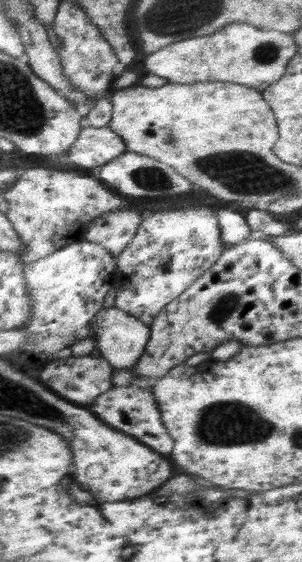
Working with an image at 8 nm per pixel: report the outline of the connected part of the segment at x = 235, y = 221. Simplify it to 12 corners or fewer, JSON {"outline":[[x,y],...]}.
{"outline":[[232,206],[215,213],[225,248],[255,234],[242,211]]}

